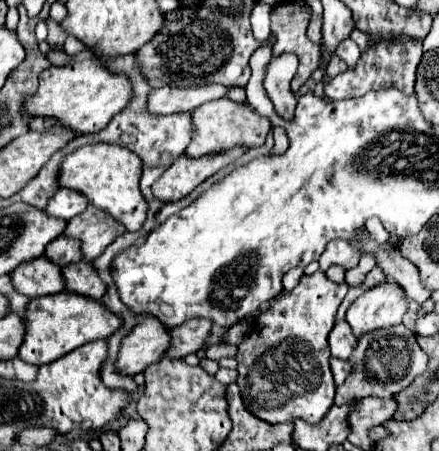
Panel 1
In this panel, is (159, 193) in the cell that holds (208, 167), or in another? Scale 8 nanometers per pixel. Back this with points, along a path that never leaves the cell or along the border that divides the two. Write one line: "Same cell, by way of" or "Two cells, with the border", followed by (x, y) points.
Same cell, by way of (192, 171), (182, 182), (161, 185)

